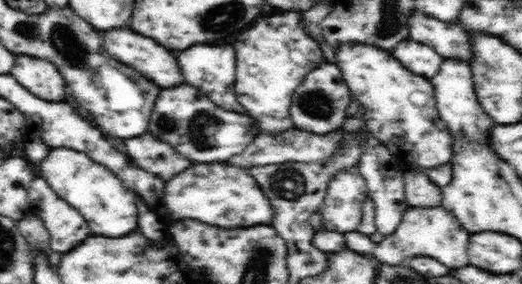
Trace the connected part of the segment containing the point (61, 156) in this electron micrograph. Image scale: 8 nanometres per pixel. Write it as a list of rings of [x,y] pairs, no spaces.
[[[51,148],[48,157],[40,162],[37,169],[39,177],[48,179],[52,189],[60,195],[60,199],[68,201],[88,223],[92,223],[92,233],[100,233],[106,237],[124,237],[138,227],[138,211],[134,192],[124,187],[124,183],[104,165],[90,159],[86,153],[68,148]]]

